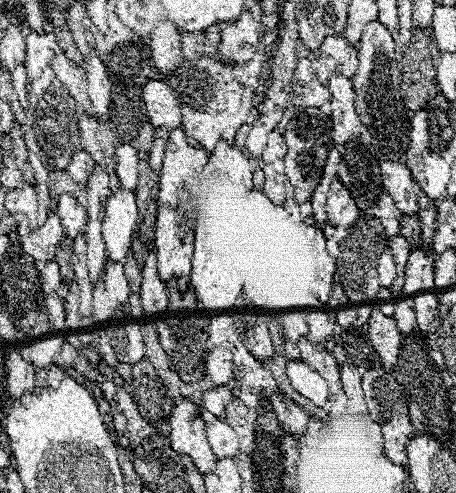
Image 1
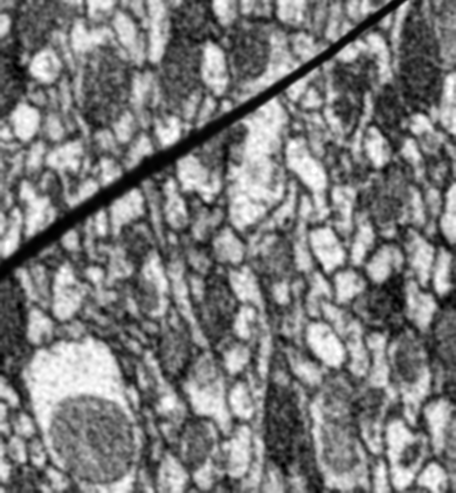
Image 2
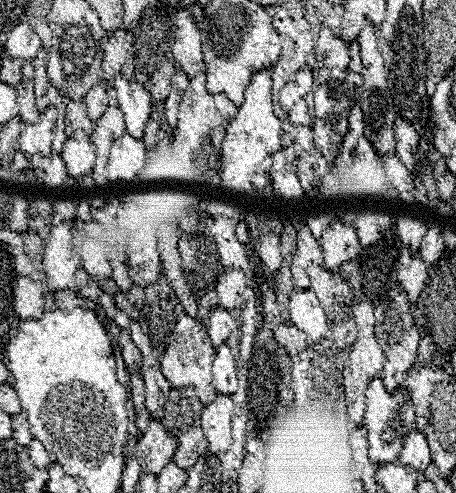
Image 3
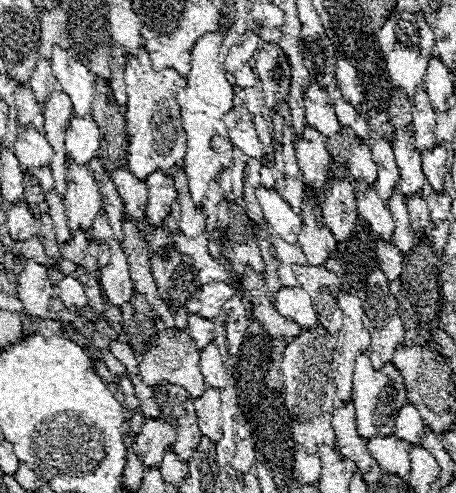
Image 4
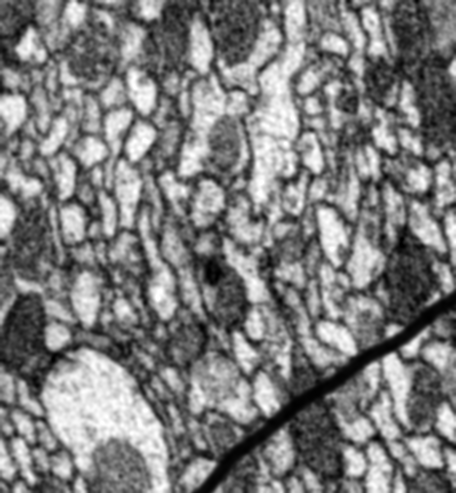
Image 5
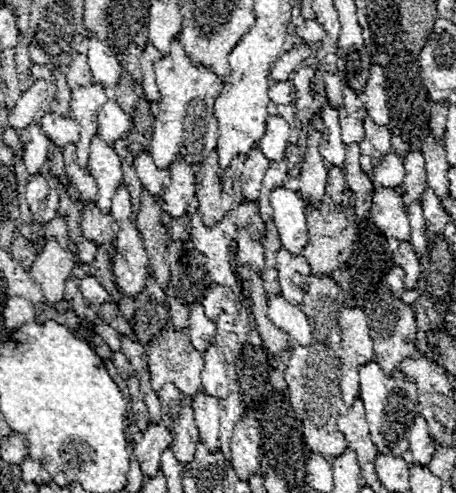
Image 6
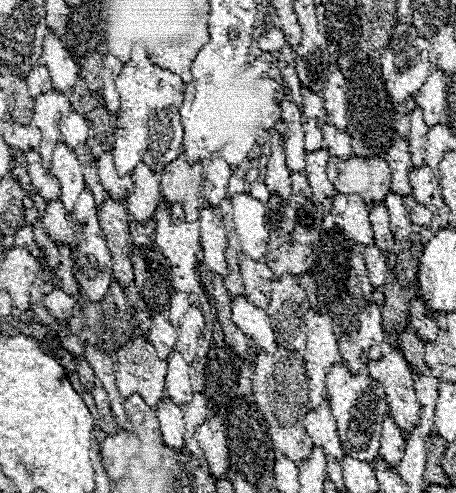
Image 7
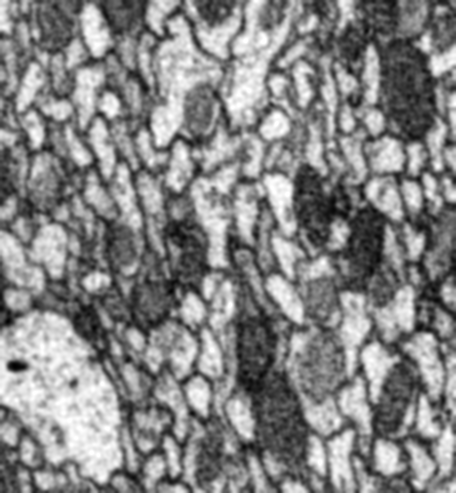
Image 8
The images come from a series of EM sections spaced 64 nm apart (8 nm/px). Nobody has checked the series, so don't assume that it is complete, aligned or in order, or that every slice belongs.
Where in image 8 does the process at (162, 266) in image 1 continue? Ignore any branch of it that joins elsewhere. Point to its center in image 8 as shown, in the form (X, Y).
(188, 105)

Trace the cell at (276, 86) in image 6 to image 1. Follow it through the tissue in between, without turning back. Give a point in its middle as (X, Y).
(276, 148)

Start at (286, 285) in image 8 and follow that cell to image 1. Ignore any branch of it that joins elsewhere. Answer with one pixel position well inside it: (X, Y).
(309, 384)

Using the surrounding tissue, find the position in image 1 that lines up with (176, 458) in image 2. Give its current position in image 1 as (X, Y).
(154, 487)

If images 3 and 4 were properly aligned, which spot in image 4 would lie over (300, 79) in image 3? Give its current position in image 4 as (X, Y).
(241, 50)

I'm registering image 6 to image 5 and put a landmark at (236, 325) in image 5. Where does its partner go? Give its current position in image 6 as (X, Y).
(200, 311)

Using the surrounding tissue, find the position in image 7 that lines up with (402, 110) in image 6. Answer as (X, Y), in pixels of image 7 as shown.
(365, 122)

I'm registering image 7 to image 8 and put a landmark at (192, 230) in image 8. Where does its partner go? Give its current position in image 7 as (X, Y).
(157, 246)

